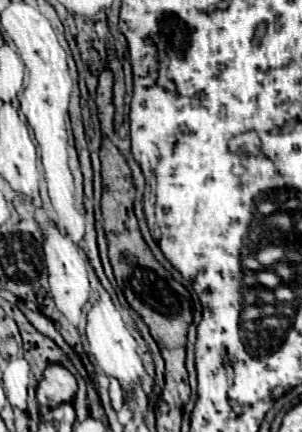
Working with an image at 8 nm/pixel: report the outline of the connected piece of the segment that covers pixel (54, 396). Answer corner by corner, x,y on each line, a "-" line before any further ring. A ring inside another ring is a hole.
51,364
43,370
43,380
37,386
37,402
47,408
55,408
63,402
71,402
77,390
75,376
61,364

